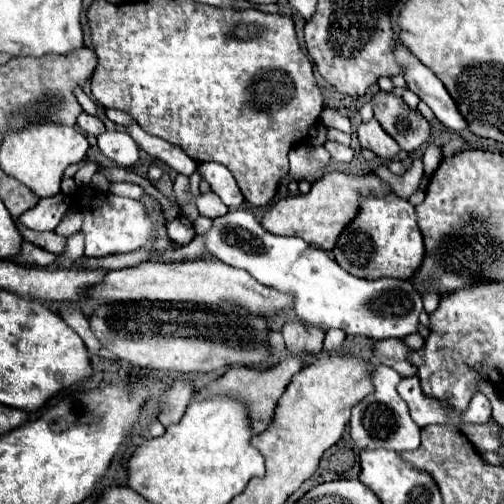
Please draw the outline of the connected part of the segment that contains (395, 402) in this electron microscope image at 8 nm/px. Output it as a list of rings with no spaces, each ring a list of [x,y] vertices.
[[[377,365],[373,371],[373,385],[375,393],[365,397],[361,403],[353,407],[351,415],[351,439],[359,449],[393,449],[393,451],[415,451],[419,449],[419,427],[413,423],[409,415],[407,403],[397,393],[397,383],[401,381],[401,375],[395,369],[389,369],[385,365]]]

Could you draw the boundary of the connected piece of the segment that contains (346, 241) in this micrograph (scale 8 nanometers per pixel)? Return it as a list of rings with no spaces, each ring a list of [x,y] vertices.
[[[387,193],[383,197],[361,197],[357,217],[341,231],[333,249],[335,261],[351,275],[363,279],[409,279],[421,265],[423,253],[425,247],[417,227],[415,207],[395,193]]]

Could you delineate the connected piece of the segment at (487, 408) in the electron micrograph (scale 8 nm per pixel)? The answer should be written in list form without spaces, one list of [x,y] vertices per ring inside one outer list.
[[[477,393],[463,413],[465,423],[485,423],[491,419],[491,405],[483,393]]]

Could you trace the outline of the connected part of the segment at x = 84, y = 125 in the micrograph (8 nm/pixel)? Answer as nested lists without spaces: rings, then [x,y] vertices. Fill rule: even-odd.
[[[81,113],[79,117],[77,117],[77,125],[83,129],[83,131],[87,131],[89,135],[101,135],[101,133],[105,133],[105,125],[103,125],[103,121],[101,119],[97,119],[97,117],[93,117],[93,115],[87,115],[87,113]]]

